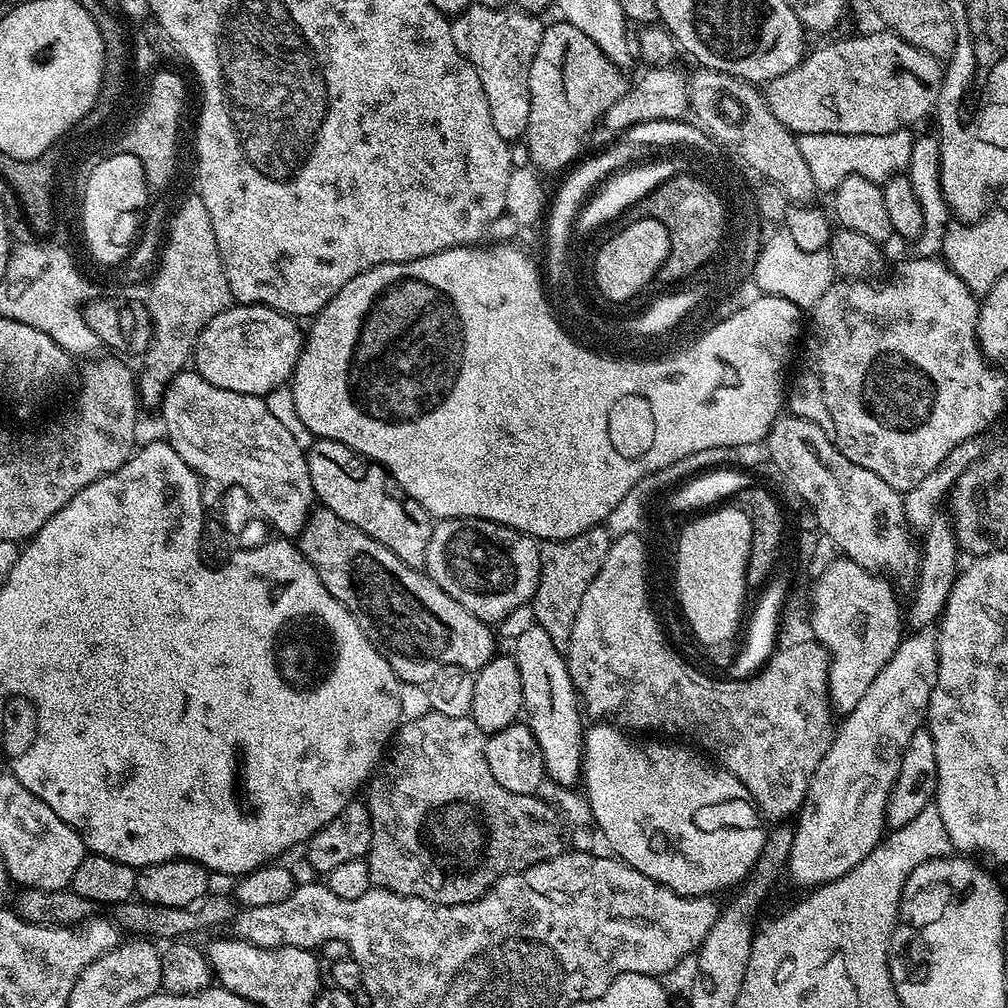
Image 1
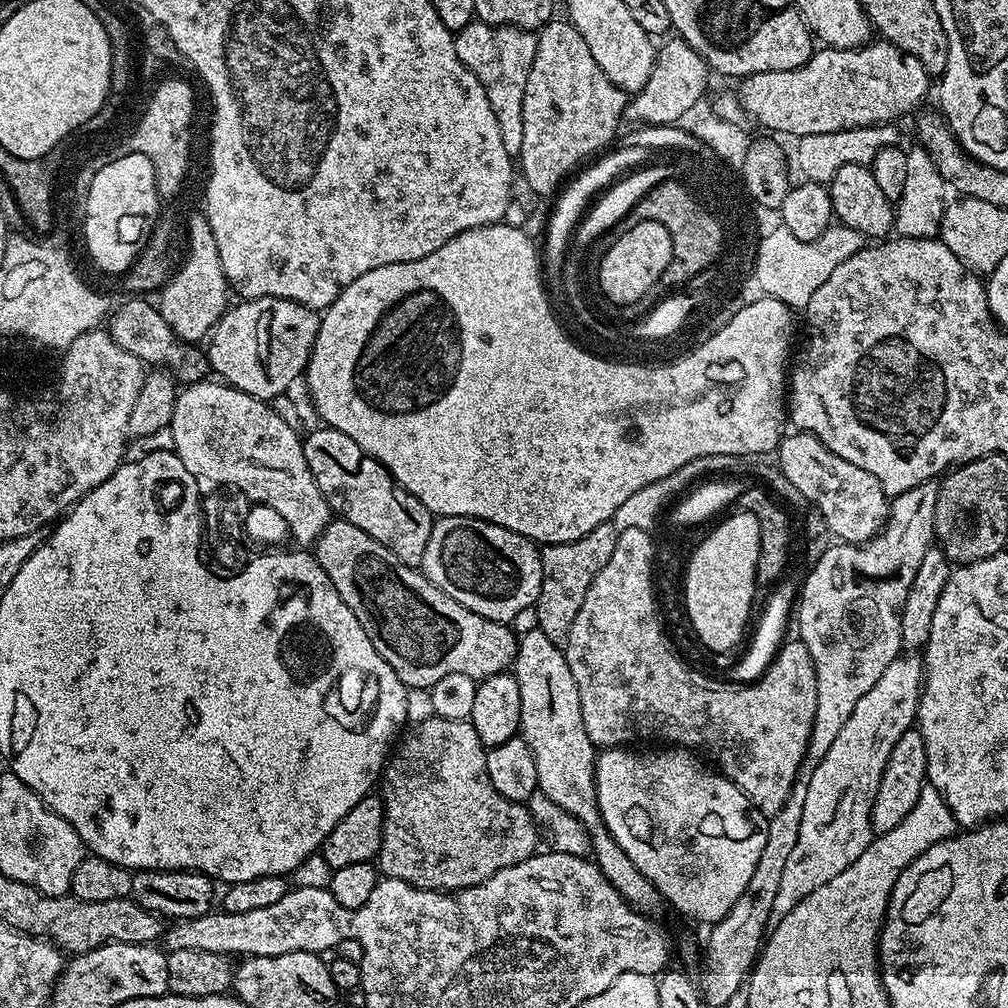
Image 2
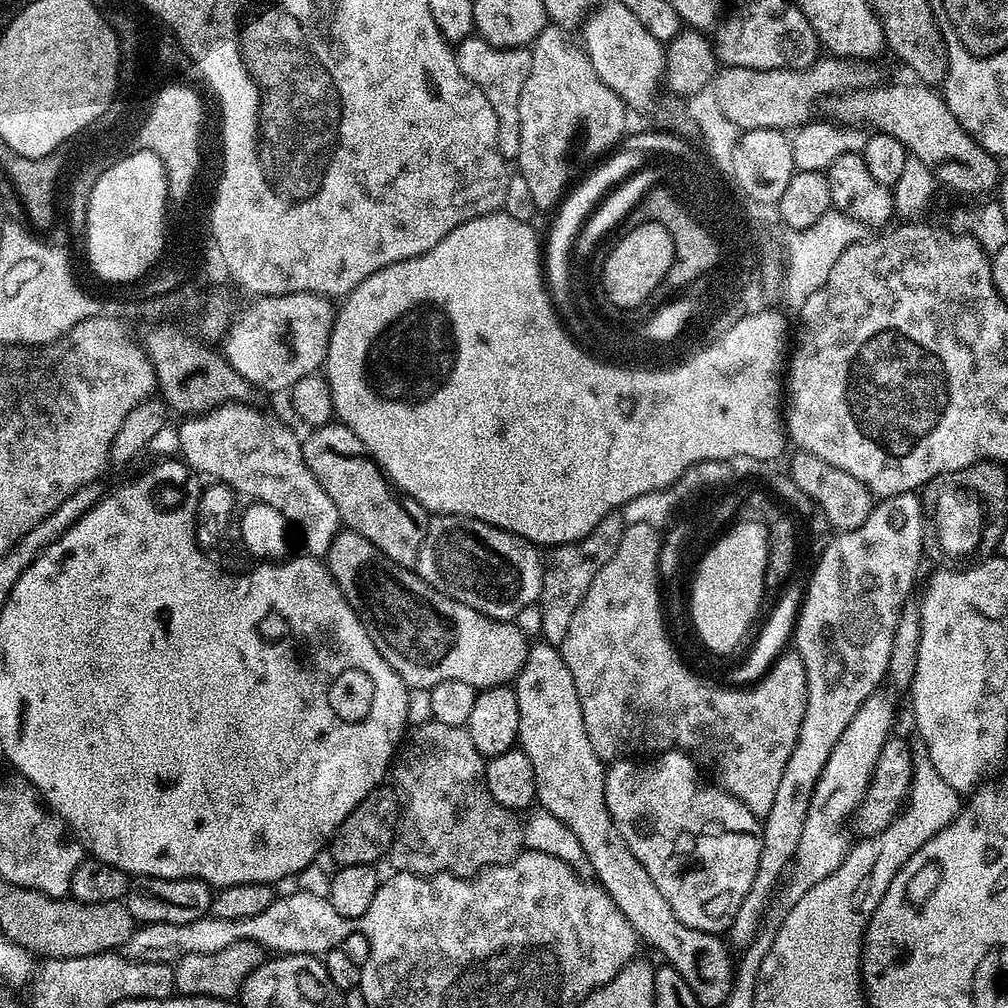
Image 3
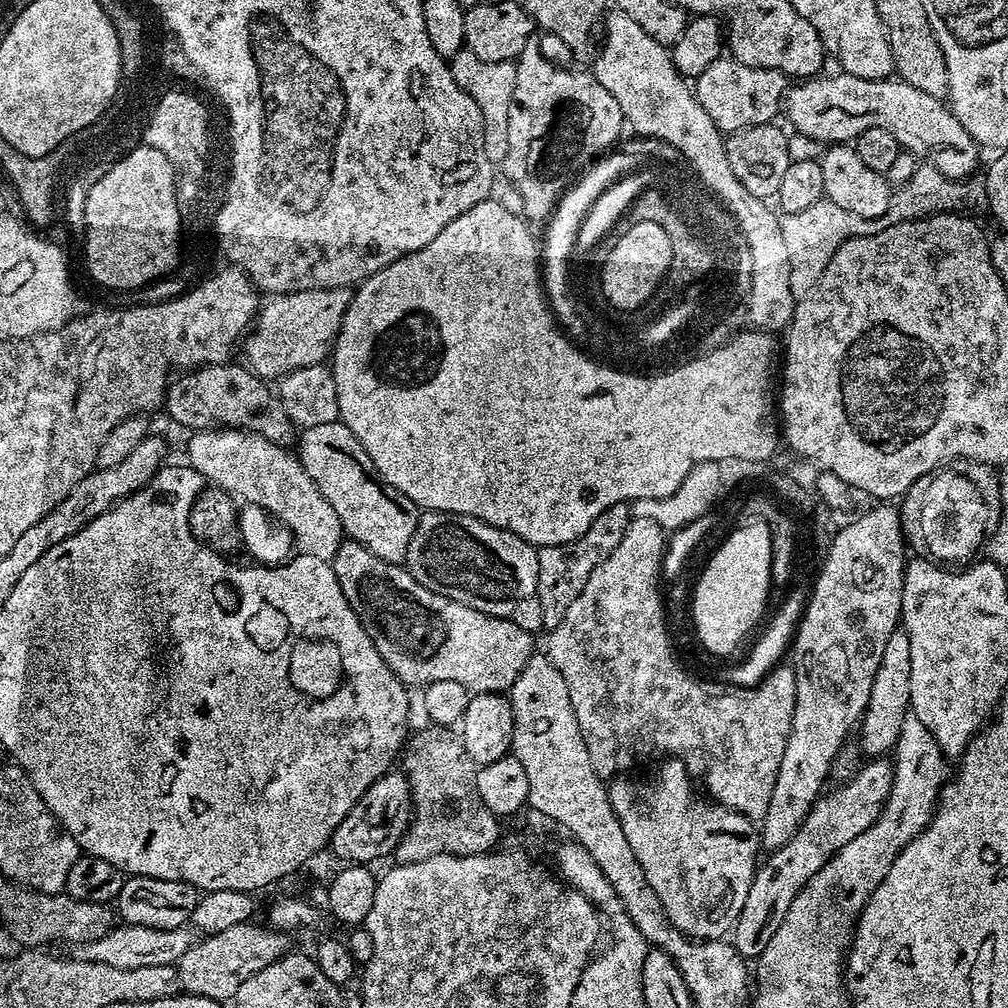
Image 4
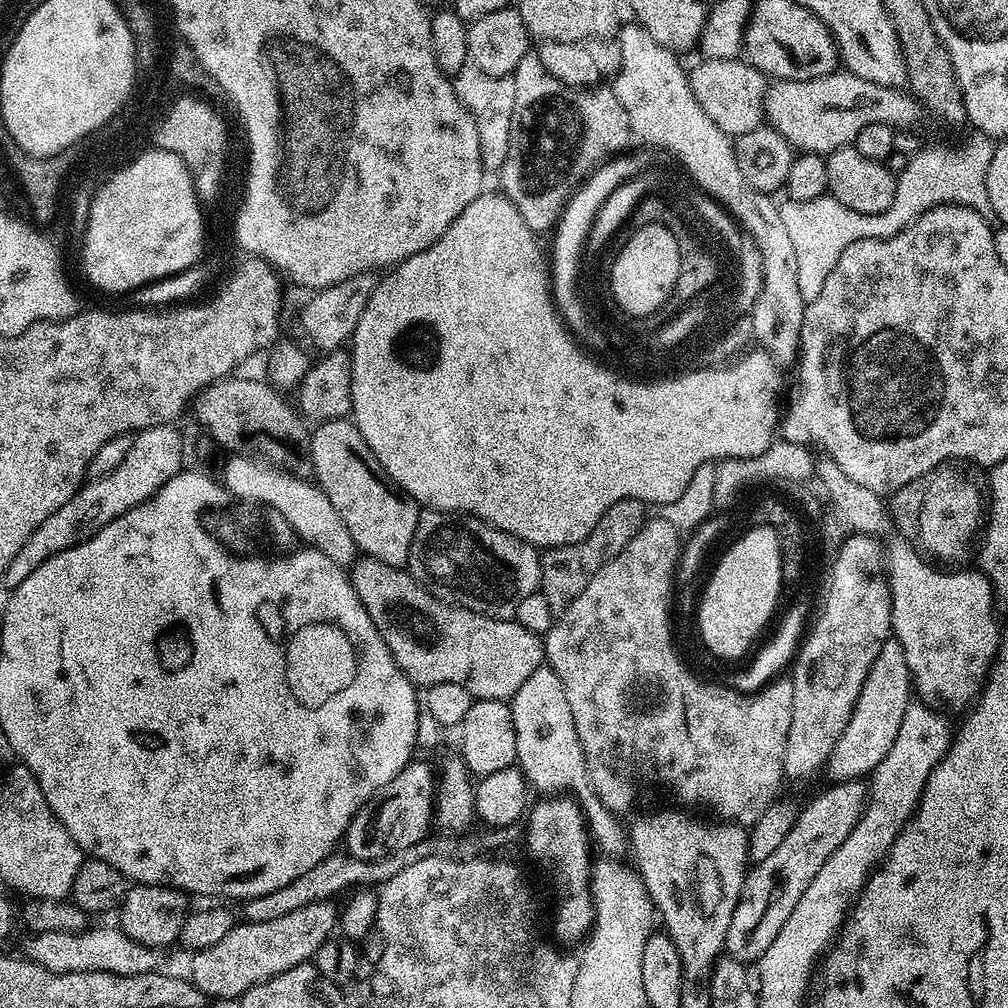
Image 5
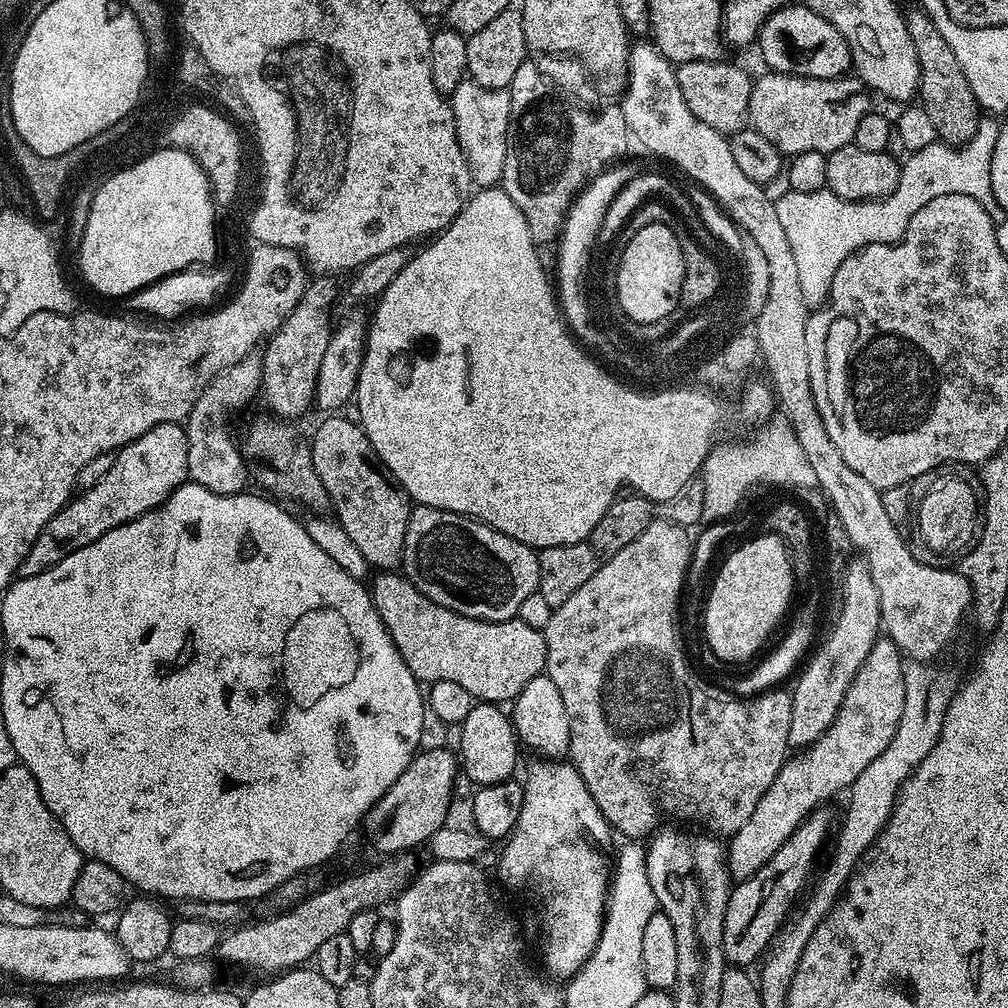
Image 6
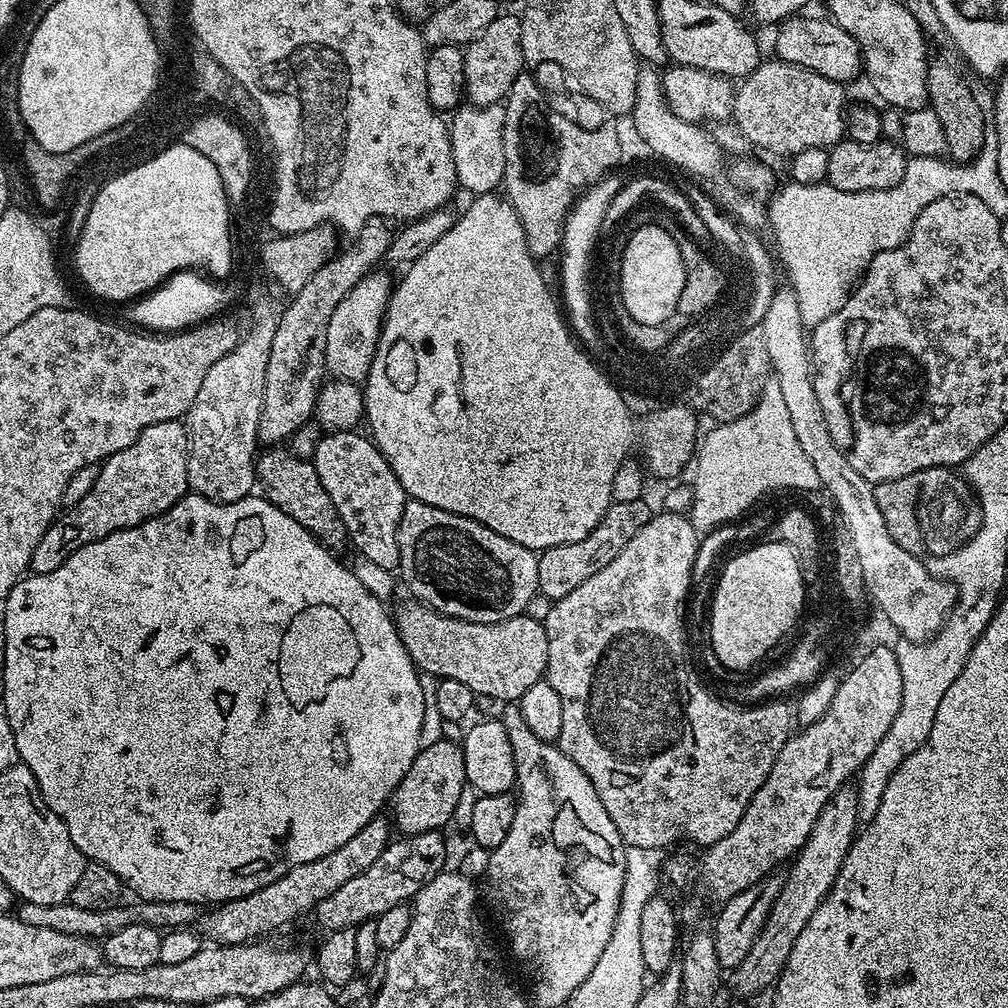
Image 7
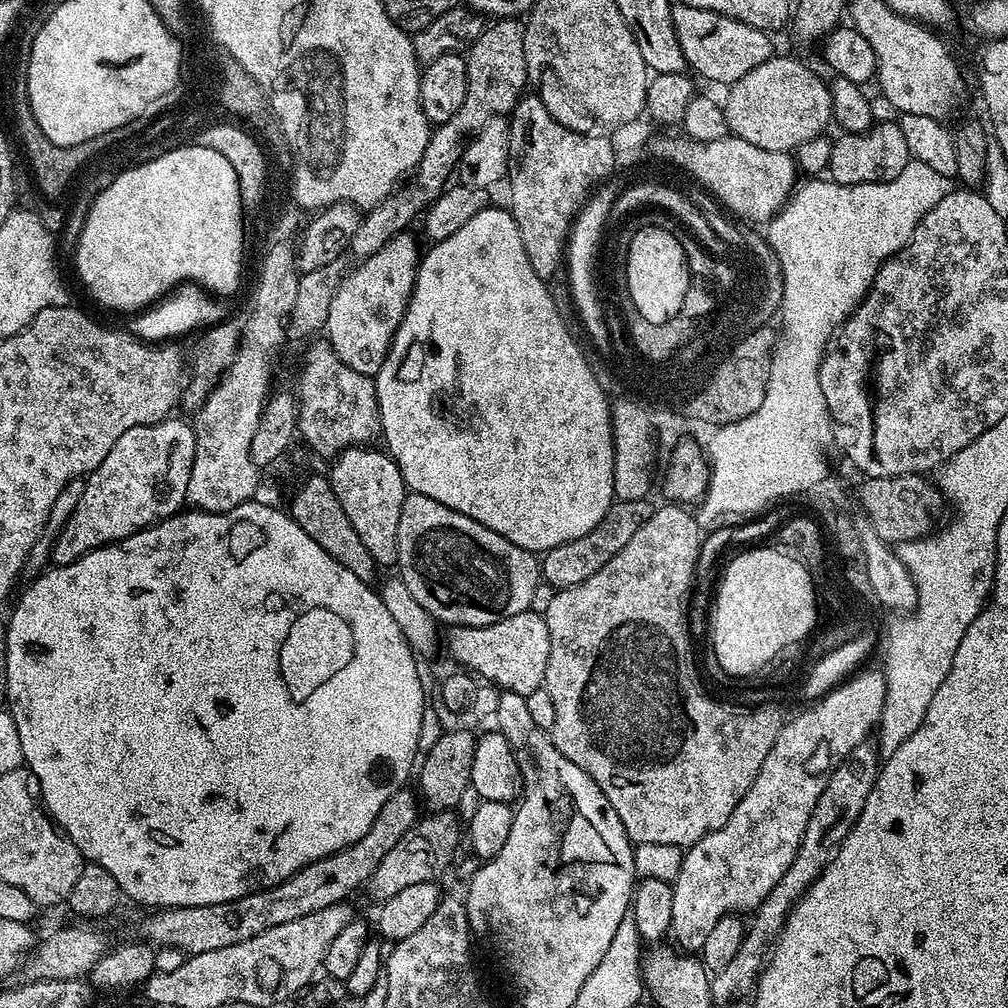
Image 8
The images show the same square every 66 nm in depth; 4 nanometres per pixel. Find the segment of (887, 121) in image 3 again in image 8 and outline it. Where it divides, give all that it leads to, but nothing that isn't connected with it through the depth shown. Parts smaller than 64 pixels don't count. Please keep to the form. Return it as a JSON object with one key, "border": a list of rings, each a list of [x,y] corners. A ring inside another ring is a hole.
{"border":[[[773,54],[762,66],[754,66],[750,74],[738,78],[727,89],[728,97],[722,100],[724,117],[731,135],[750,142],[750,146],[762,146],[762,150],[778,150],[789,154],[795,153],[798,146],[817,139],[827,124],[833,123],[831,87],[816,72],[811,72],[800,60],[792,56]]]}

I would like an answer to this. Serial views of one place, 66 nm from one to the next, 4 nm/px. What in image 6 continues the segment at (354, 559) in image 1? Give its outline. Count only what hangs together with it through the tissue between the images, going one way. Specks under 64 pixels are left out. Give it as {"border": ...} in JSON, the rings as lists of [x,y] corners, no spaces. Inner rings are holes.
{"border":[[[380,570],[371,577],[372,601],[406,666],[421,682],[458,682],[463,689],[480,702],[497,706],[515,701],[516,696],[530,682],[530,678],[545,671],[546,642],[543,631],[531,628],[519,618],[510,620],[475,620],[460,616],[454,610],[426,598],[408,581],[408,577],[396,570]]]}

